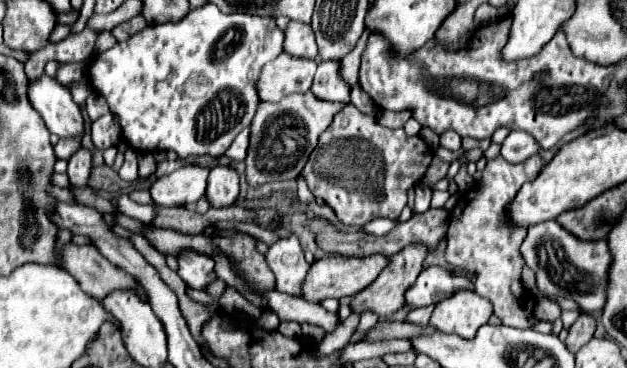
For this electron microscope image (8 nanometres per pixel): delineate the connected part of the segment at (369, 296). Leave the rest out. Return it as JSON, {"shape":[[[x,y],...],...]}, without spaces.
{"shape":[[[413,242],[407,248],[403,248],[401,252],[393,254],[389,258],[389,264],[383,268],[383,272],[365,290],[361,290],[355,296],[355,300],[351,302],[351,308],[359,314],[363,310],[373,310],[377,316],[389,316],[389,314],[397,312],[405,304],[405,300],[403,300],[405,290],[415,282],[415,278],[423,270],[423,262],[425,262],[427,254],[429,254],[429,248],[425,248],[425,244],[419,244],[419,242]]]}

